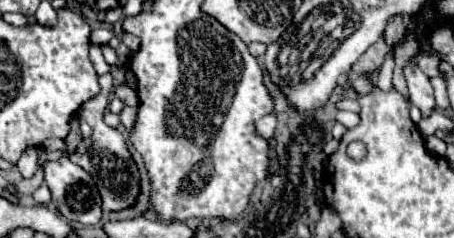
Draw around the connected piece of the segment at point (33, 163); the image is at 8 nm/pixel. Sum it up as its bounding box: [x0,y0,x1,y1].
[16,146,40,178]

